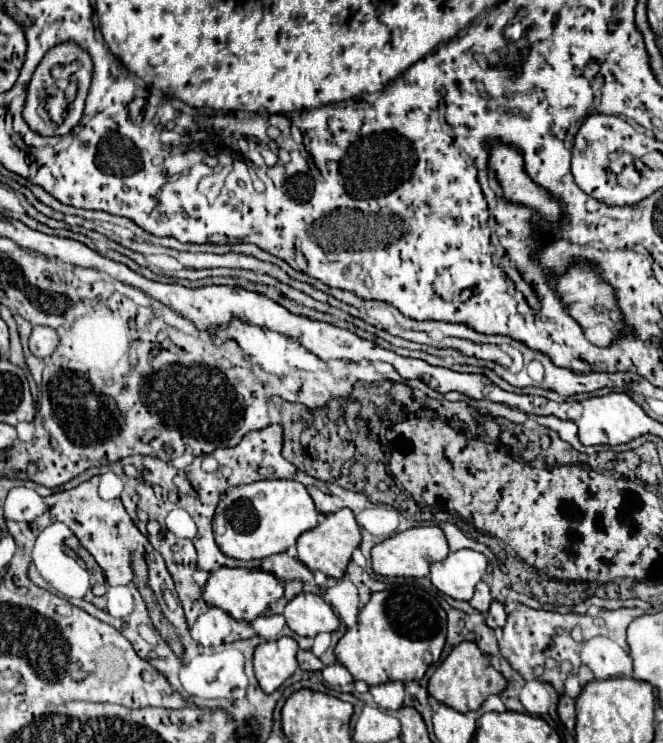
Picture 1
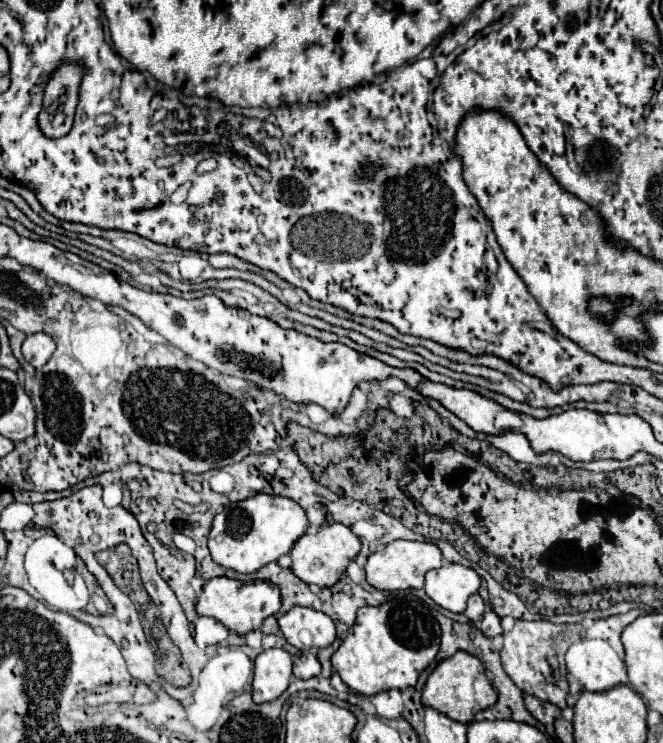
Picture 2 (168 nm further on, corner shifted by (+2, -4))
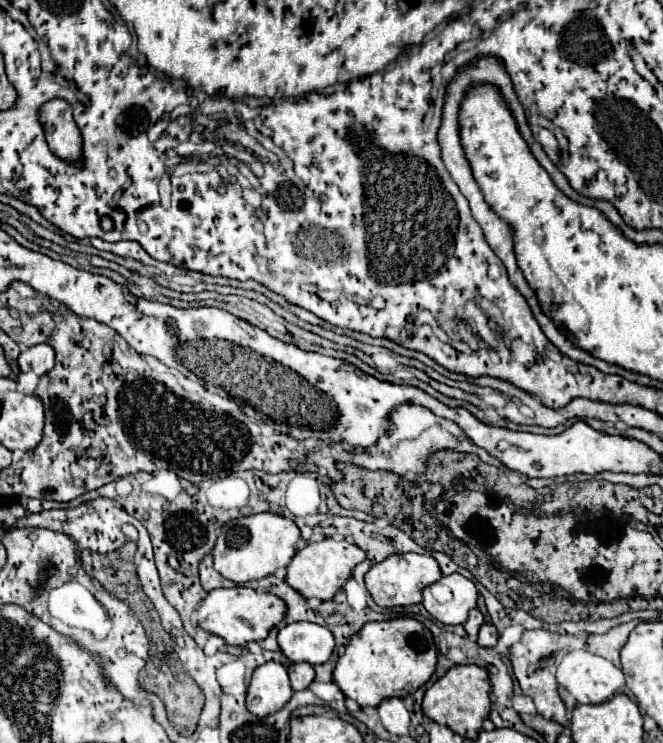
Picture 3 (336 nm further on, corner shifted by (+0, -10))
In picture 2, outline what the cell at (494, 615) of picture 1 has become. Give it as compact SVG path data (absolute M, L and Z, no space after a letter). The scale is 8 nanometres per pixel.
M487 608L485 614L483 614L481 632L483 632L487 638L493 638L493 636L497 636L497 634L503 632L503 630L501 630L501 620L499 620L499 616L497 616L491 608Z

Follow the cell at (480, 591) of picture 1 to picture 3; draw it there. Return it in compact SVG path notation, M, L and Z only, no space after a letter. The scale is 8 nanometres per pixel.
M473 608L473 610L469 612L467 622L463 624L463 626L465 626L465 630L467 630L467 638L469 638L471 642L473 642L473 632L479 632L481 624L483 624L483 614L479 612L479 608Z

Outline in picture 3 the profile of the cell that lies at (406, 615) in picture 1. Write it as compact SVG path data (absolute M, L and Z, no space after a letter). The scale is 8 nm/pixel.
M401 616L383 622L367 622L351 636L345 654L337 660L333 680L341 692L359 706L379 706L385 698L405 698L423 686L435 672L437 654L431 630L417 618Z

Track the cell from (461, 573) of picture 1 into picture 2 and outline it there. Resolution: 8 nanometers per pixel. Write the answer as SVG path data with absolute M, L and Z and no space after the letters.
M443 564L439 570L425 574L425 594L449 612L465 612L467 598L481 586L481 578L473 568L461 564Z

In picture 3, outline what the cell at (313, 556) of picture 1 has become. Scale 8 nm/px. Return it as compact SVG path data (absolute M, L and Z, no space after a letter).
M323 538L321 542L311 542L305 548L301 548L291 564L287 566L287 584L293 586L297 592L301 592L305 598L319 598L319 600L331 600L337 590L345 584L345 580L351 576L353 568L365 560L365 552L343 540Z

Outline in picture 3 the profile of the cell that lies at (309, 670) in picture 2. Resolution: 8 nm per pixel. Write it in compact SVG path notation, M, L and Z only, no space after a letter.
M307 662L291 664L289 666L289 680L293 690L305 690L315 680L315 668Z

